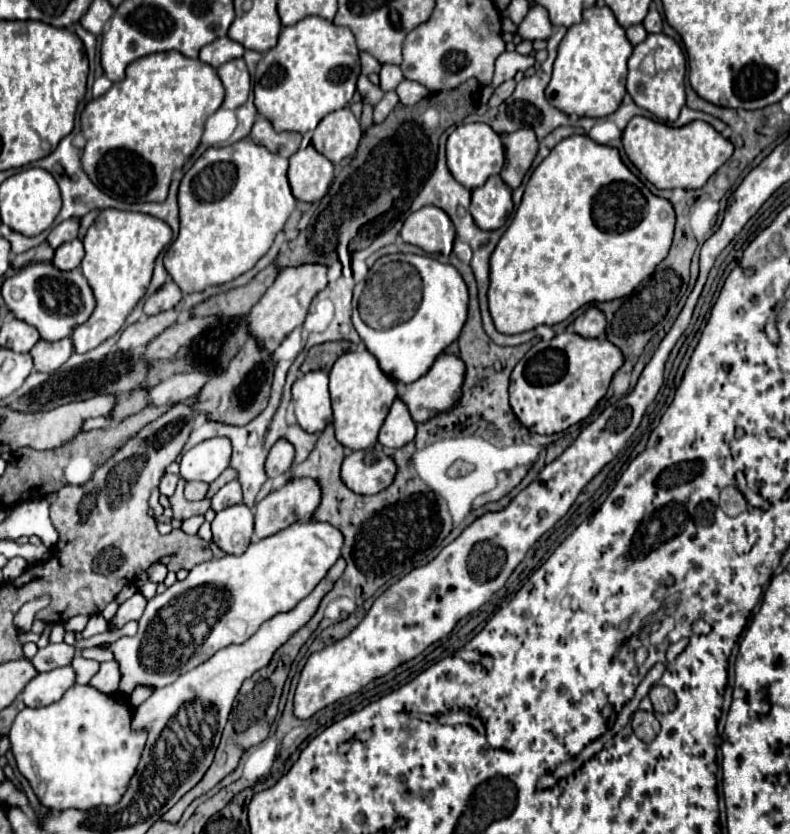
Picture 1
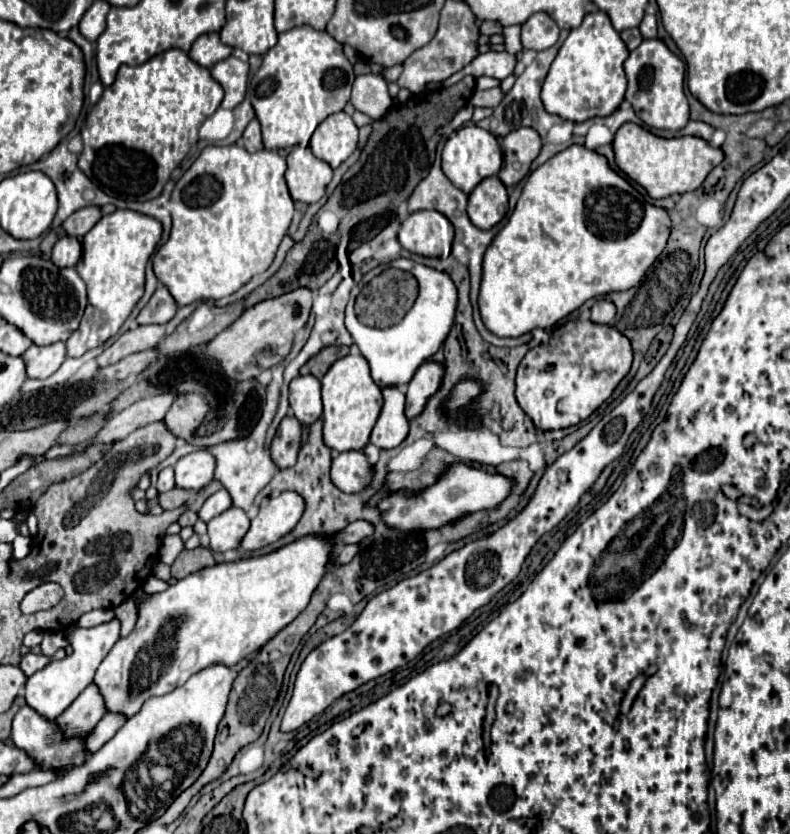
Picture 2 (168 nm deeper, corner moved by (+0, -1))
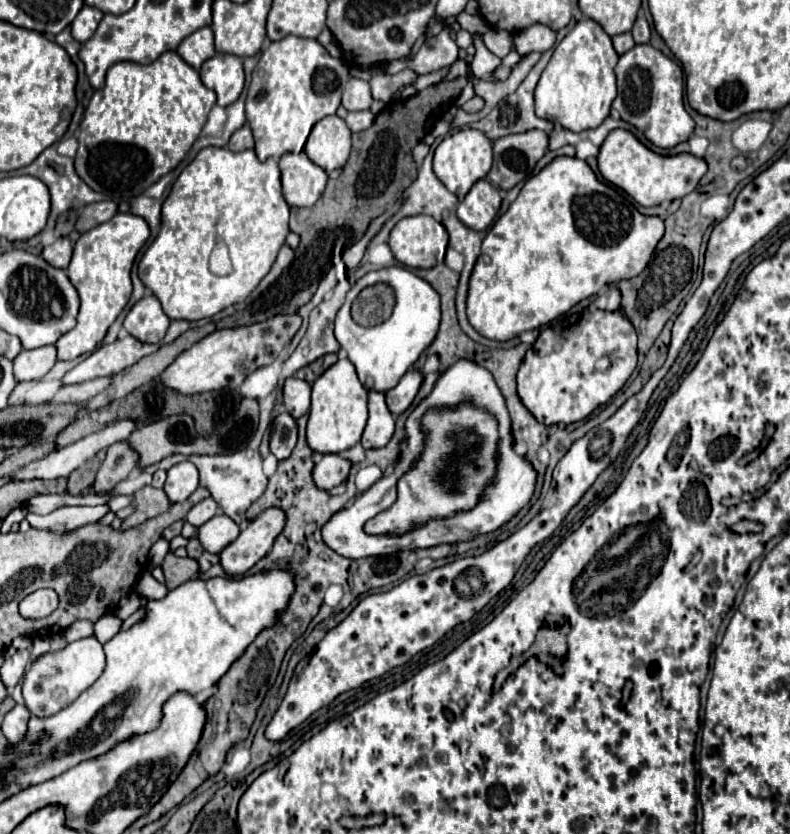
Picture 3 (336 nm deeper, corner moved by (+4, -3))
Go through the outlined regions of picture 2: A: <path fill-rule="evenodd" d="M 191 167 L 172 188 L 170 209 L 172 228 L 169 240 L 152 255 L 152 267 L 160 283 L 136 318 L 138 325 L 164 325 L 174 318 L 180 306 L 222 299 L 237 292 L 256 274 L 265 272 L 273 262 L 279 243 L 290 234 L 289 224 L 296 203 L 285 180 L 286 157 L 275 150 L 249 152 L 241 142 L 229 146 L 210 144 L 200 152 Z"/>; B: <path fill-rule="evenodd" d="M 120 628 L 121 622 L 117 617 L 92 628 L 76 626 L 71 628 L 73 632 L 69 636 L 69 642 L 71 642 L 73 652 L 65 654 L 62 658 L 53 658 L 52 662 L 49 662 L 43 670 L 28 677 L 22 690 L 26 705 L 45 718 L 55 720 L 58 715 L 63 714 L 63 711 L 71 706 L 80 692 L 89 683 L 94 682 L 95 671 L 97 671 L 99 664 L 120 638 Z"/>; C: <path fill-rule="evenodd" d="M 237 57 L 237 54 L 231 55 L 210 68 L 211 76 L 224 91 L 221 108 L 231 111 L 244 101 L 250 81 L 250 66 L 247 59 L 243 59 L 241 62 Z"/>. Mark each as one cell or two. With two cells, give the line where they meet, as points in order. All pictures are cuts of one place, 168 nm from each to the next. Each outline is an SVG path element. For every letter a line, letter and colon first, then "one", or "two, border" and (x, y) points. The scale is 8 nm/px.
A: two, border (160, 283), (170, 294), (179, 306)
B: one
C: one

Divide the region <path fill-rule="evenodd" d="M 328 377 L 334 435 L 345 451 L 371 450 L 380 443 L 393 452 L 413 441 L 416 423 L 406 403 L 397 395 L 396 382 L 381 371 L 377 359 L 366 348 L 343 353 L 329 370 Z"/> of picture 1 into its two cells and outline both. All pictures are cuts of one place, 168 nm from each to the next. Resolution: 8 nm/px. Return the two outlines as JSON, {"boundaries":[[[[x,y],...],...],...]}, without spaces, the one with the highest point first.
{"boundaries":[[[[364,347],[343,353],[329,370],[328,377],[335,438],[345,451],[371,450],[378,443],[381,426],[398,397],[396,382],[381,371],[377,359]]],[[[398,396],[378,433],[378,443],[389,452],[411,443],[416,434],[416,423],[411,419],[407,405]]]]}

